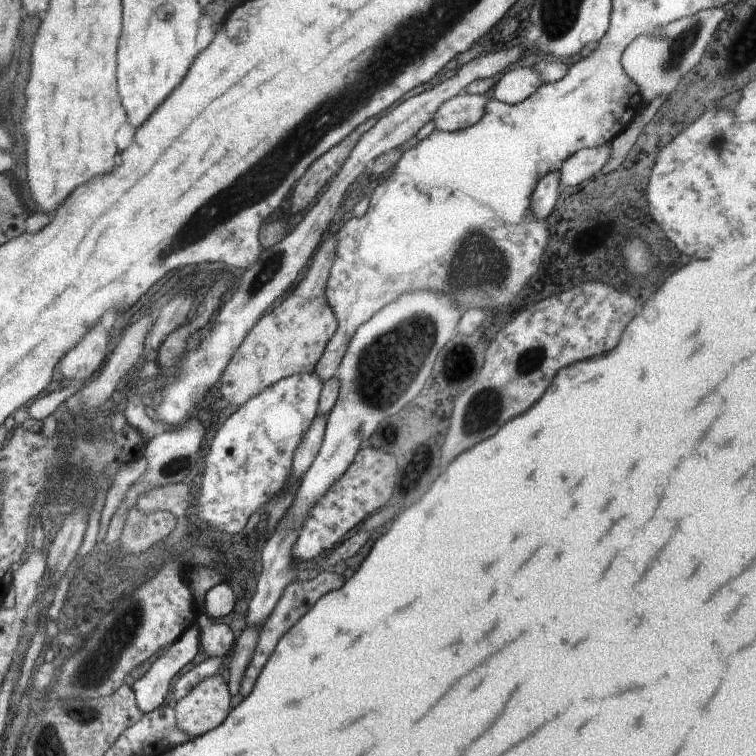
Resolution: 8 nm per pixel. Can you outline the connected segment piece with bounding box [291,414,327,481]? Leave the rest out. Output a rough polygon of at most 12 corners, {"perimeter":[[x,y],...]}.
{"perimeter":[[326,416],[310,422],[292,456],[291,475],[300,481],[322,446]]}

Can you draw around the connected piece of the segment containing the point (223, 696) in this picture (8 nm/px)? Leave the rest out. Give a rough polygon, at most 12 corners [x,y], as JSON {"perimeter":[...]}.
{"perimeter":[[219,672],[174,707],[177,729],[195,738],[220,726],[230,698]]}

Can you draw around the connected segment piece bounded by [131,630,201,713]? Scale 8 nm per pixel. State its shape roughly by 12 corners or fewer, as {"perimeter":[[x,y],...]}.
{"perimeter":[[184,633],[131,686],[140,712],[164,702],[170,682],[198,656],[199,638]]}

